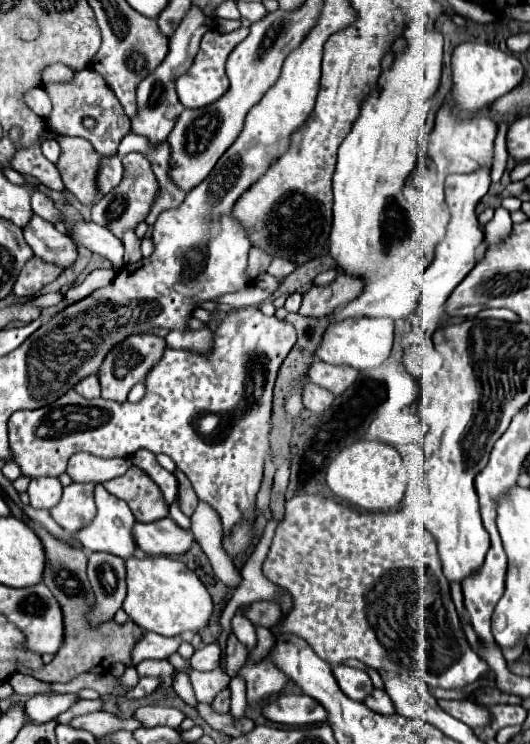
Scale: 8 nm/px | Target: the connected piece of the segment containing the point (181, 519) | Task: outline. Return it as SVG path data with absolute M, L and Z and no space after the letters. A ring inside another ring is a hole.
M176 498L176 500L170 506L169 515L171 518L173 518L175 523L177 523L177 525L181 525L183 529L189 529L189 527L191 527L191 521L189 521L189 517L183 514L183 512L180 510L178 498Z

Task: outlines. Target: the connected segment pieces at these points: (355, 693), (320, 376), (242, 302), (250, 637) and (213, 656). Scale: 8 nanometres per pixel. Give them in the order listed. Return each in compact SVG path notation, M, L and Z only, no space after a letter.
M335 665L333 675L335 675L341 691L355 701L363 701L373 691L373 683L371 683L369 675L361 669L355 669L349 665Z
M313 361L309 367L309 379L335 395L341 395L357 379L357 369L347 365L329 365L323 361Z
M249 285L237 293L229 293L229 295L223 295L219 299L213 299L215 303L227 303L235 309L241 309L241 307L253 307L253 305L259 305L263 303L265 299L269 299L273 295L273 291L267 291L267 289L261 289L259 285Z
M235 615L235 617L231 619L231 629L233 629L235 637L237 637L243 645L247 645L249 649L255 647L255 643L257 643L255 627L251 625L251 621L249 621L247 617L243 617L243 615Z
M211 643L197 649L195 655L189 659L189 665L191 669L197 671L213 671L215 667L219 667L219 659L221 659L221 649L217 643Z

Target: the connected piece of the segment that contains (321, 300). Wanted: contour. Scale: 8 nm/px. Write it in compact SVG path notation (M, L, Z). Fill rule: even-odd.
M337 271L335 281L329 285L311 285L303 293L303 305L299 313L305 317L325 317L337 307L343 307L347 301L359 297L365 287L365 279L355 279L353 275L341 273L343 271Z

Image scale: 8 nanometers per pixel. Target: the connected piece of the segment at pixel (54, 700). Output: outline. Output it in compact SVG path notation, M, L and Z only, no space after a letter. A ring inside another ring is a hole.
M41 693L25 701L25 711L31 721L47 723L57 715L67 711L77 701L77 695L59 695L59 693Z

